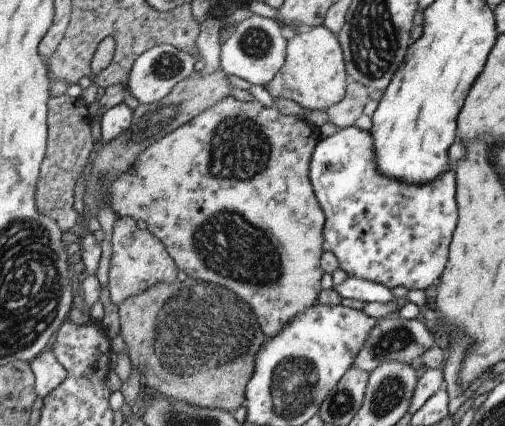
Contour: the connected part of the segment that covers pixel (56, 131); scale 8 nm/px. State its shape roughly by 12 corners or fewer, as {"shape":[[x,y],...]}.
{"shape":[[80,97],[47,106],[36,210],[74,231],[72,190],[92,150]]}

